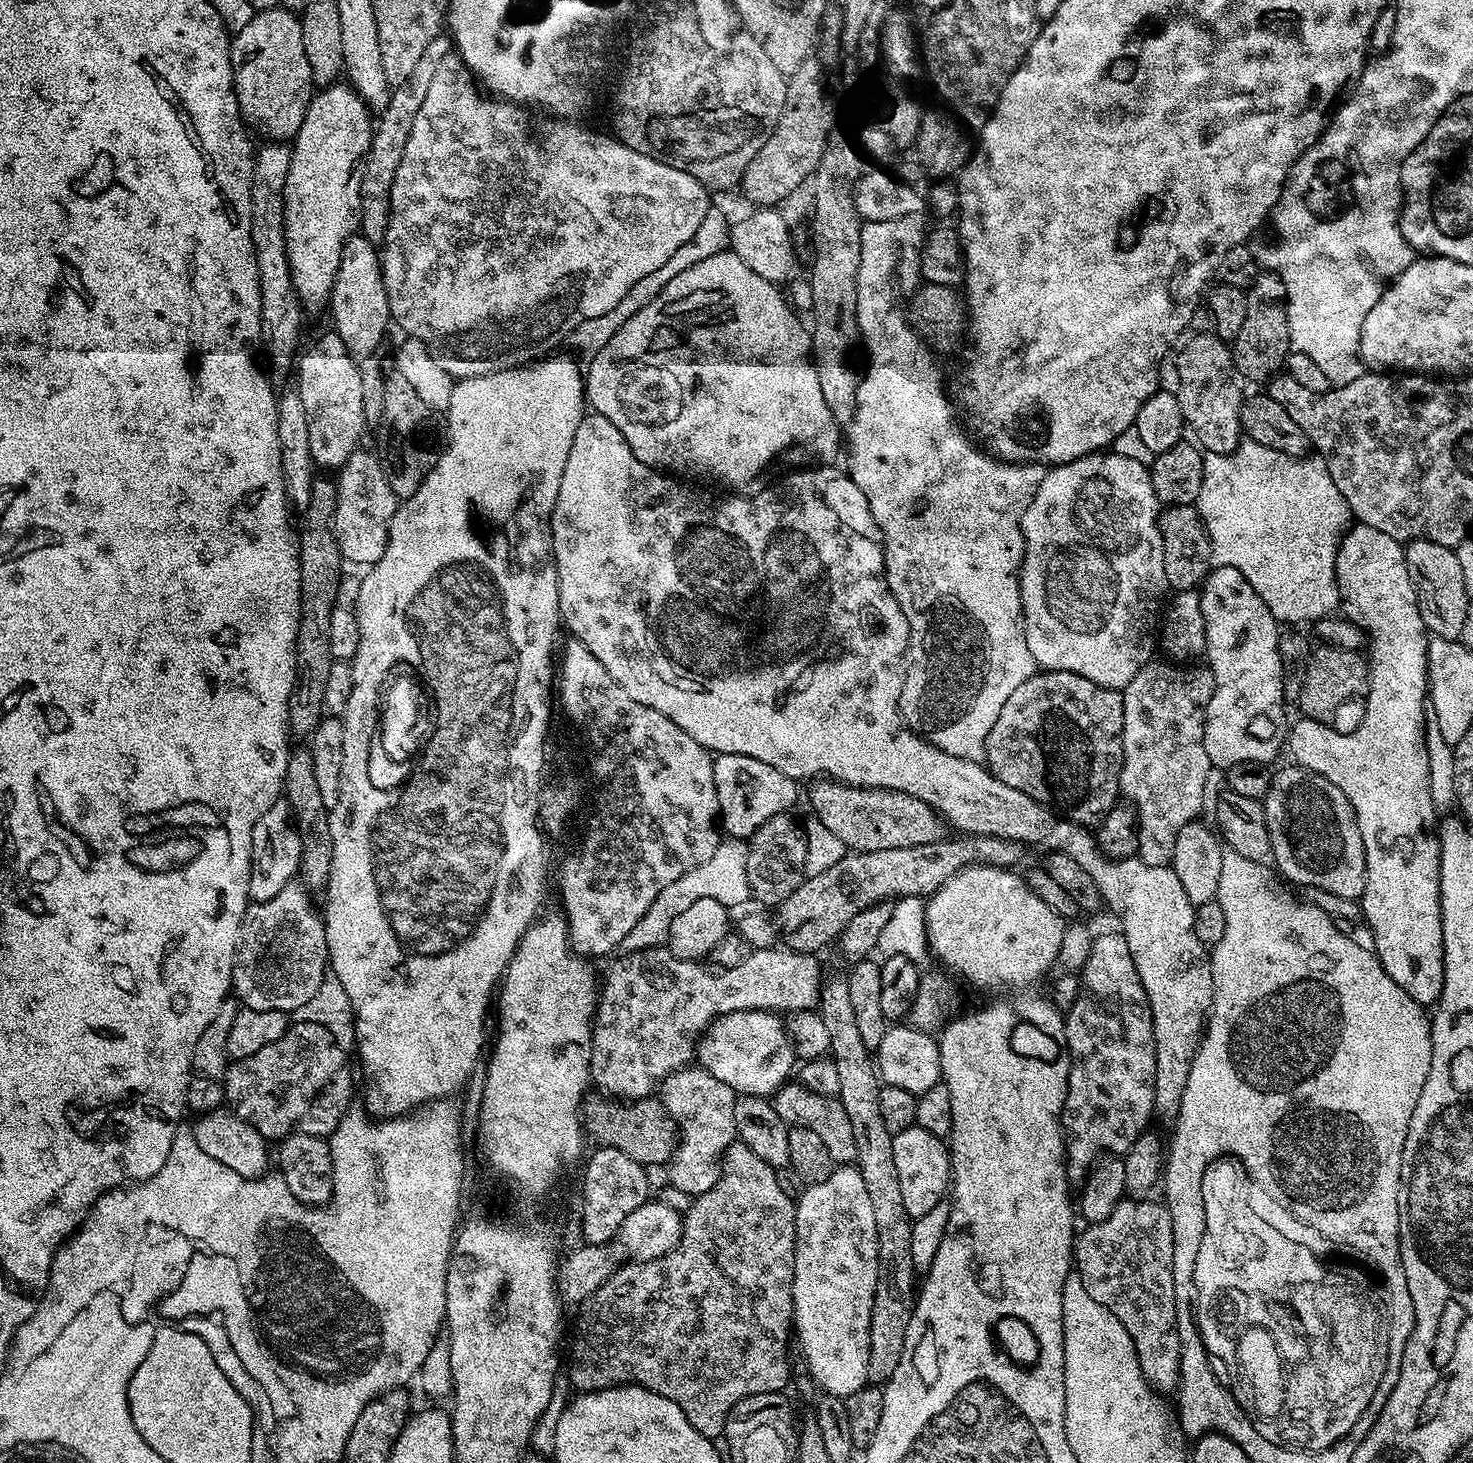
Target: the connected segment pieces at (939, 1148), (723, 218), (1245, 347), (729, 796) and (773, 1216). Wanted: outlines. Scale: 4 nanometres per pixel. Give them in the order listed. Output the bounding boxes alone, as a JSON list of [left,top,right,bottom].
[[894,1126,952,1217],[567,206,732,358],[1231,270,1290,382],[712,754,797,837],[566,1142,796,1438]]

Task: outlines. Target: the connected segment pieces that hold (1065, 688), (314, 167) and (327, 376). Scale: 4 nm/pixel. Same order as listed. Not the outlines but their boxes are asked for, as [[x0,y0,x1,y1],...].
[[986,670,1124,826],[284,82,374,312],[298,330,366,470]]

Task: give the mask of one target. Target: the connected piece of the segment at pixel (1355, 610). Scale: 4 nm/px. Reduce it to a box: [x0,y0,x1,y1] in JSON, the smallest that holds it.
[1286,522,1444,1006]

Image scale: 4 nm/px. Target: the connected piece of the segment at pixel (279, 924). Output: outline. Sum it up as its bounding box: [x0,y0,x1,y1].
[232,882,329,1014]

